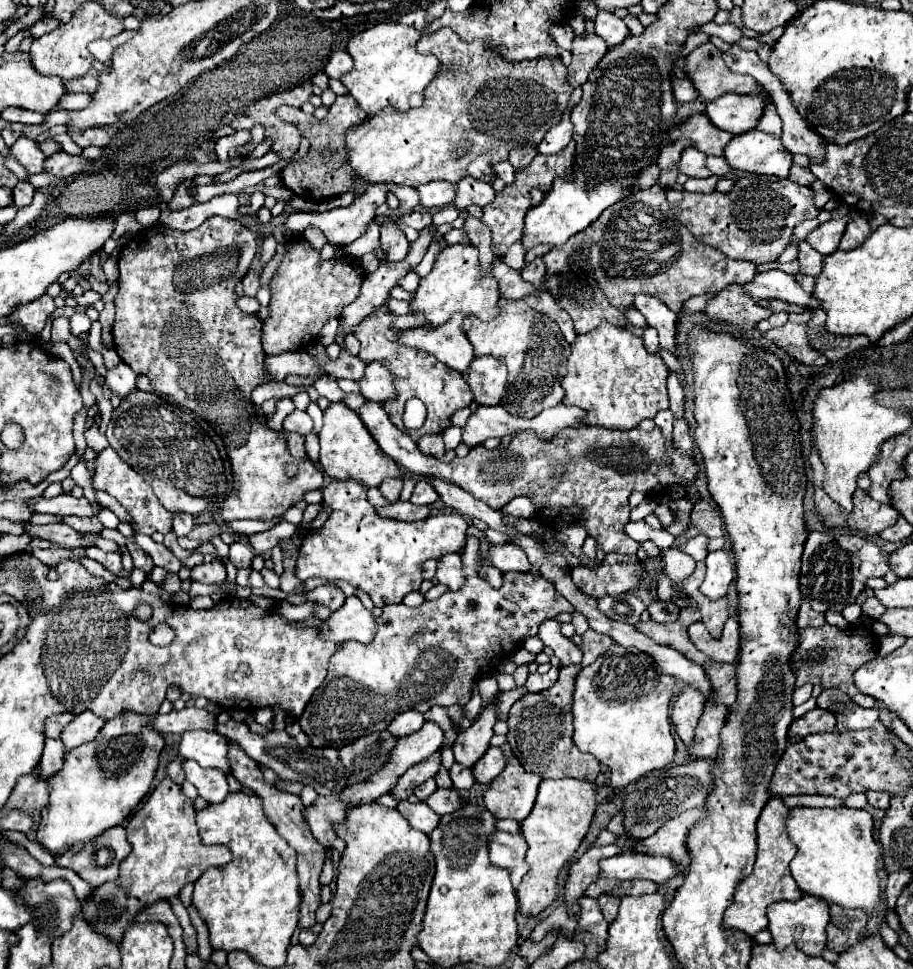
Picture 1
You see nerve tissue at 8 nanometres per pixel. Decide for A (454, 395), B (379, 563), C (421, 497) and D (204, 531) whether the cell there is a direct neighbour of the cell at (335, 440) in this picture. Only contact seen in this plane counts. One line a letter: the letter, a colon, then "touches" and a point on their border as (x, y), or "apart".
A: apart
B: touches (350, 479)
C: apart
D: apart

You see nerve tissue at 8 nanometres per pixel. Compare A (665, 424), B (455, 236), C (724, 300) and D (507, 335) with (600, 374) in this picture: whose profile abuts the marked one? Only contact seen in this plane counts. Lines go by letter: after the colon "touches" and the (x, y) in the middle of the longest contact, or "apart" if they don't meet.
A: touches (659, 411)
B: apart
C: apart
D: touches (565, 373)

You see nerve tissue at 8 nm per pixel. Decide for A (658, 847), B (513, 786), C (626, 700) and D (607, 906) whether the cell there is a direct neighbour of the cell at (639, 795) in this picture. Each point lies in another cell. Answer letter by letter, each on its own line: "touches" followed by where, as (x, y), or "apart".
A: touches (670, 820)
B: apart
C: touches (648, 774)
D: apart

